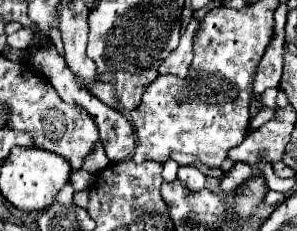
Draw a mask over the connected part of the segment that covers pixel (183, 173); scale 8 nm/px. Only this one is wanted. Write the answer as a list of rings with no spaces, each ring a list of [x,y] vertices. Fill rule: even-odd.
[[[179,167],[177,179],[181,179],[181,183],[185,183],[185,187],[191,191],[201,191],[207,181],[207,177],[197,167]]]

